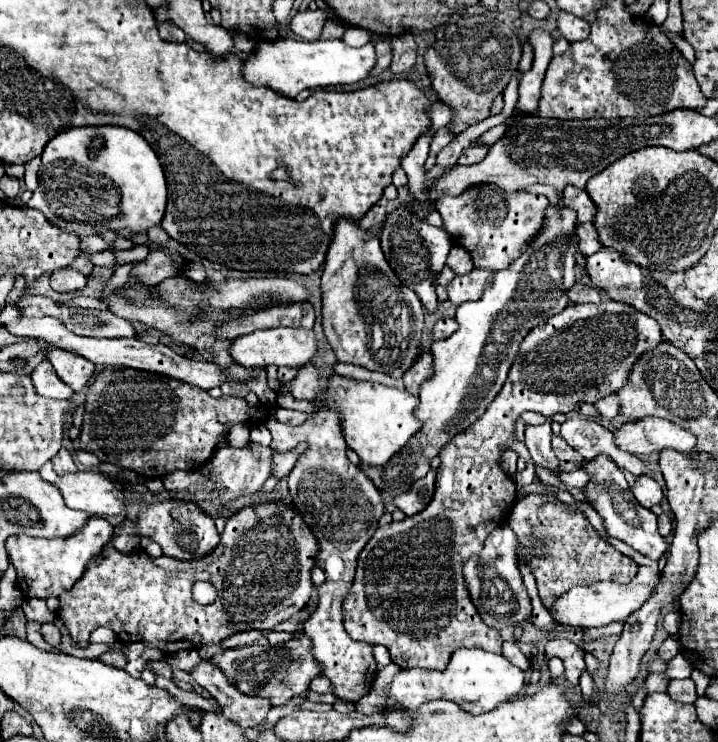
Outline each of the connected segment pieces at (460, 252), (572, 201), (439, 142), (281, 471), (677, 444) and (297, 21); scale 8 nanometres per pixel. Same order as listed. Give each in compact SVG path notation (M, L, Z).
M454 246L452 248L446 264L456 272L456 276L460 276L460 274L464 276L464 274L468 274L474 268L472 266L472 260L470 260L470 254L464 248L460 248L460 246Z
M568 184L568 186L564 188L564 204L572 206L572 208L576 210L580 224L592 222L592 218L594 218L594 214L596 214L596 206L594 206L594 202L590 200L588 192L586 192L586 190L580 190L580 188L572 186L572 184Z
M440 128L440 130L434 134L434 138L432 138L432 148L430 148L430 156L428 156L428 160L426 160L426 168L428 168L428 170L434 166L436 154L438 154L452 138L454 138L454 134L452 134L448 128Z
M300 443L292 452L286 454L274 454L274 470L272 474L276 474L278 478L286 478L288 472L292 470L292 466L296 464L299 455L301 455L308 448L308 444Z
M656 416L622 424L622 428L614 432L614 436L616 444L620 444L624 452L636 456L648 456L666 448L678 452L692 452L696 446L696 436L692 432Z
M302 10L298 12L292 22L290 28L294 34L298 34L304 40L316 40L322 36L322 28L326 22L326 12L324 10Z

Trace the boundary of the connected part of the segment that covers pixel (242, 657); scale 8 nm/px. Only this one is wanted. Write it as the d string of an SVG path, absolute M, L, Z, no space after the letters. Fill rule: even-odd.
M292 634L290 640L270 646L270 644L252 644L242 648L230 648L212 658L212 664L222 668L226 676L236 680L236 688L248 694L264 696L272 704L284 704L292 696L300 696L308 690L310 682L322 674L322 664L312 654L312 640L302 634Z

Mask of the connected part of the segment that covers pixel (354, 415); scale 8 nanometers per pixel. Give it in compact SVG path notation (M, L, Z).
M334 374L330 378L328 392L322 404L342 414L342 432L346 444L360 456L362 464L384 466L390 460L390 456L400 452L404 444L420 430L420 420L414 414L418 406L418 396L384 384L356 382Z

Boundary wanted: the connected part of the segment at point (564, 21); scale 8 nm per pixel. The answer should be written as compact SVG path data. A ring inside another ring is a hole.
M564 10L558 12L558 30L560 34L570 40L570 42L576 42L576 40L584 40L588 38L588 32L590 32L590 24L584 20L584 18L578 18L574 14L568 14Z

